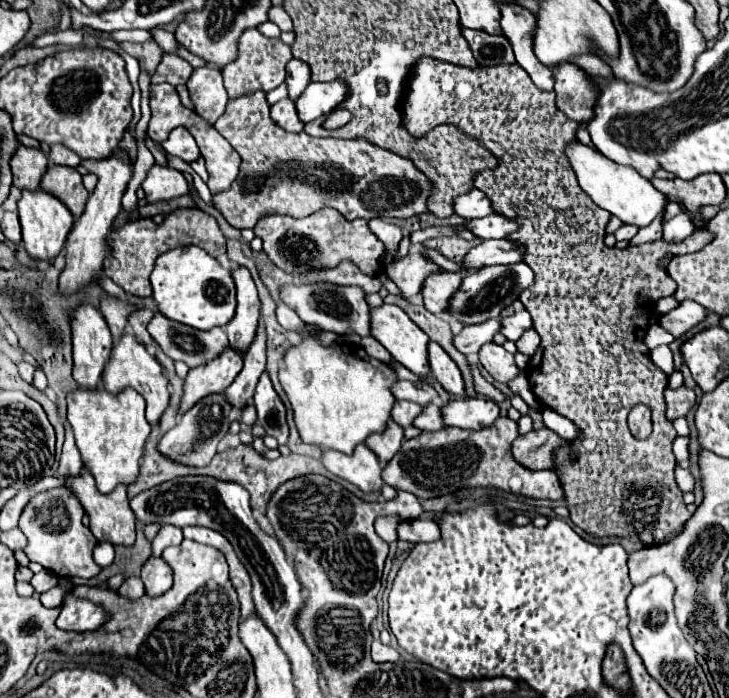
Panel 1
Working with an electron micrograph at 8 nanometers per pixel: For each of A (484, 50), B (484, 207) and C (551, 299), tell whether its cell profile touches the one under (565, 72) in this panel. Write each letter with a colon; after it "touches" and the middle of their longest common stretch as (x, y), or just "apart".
A: apart
B: apart
C: touches (561, 110)

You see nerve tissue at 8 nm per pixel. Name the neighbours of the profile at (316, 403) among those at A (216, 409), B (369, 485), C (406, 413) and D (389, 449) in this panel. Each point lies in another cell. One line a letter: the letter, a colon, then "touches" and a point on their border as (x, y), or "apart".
A: apart
B: touches (352, 451)
C: touches (391, 408)
D: touches (377, 431)

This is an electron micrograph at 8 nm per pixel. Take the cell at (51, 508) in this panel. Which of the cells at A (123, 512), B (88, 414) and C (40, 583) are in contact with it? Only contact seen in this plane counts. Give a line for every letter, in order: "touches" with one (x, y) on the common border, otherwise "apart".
A: touches (77, 499)
B: apart
C: touches (50, 573)

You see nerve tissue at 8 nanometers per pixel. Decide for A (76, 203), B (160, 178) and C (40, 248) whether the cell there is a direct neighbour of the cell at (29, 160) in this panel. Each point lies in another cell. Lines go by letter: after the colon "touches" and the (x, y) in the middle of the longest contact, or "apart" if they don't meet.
A: touches (43, 174)
B: apart
C: touches (30, 189)

